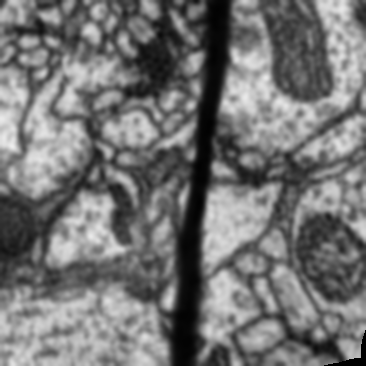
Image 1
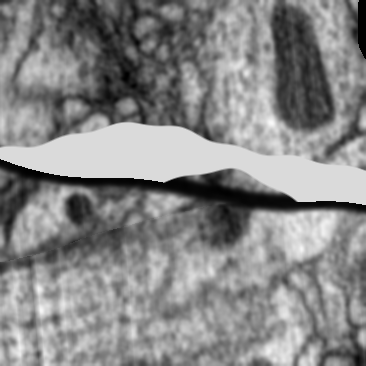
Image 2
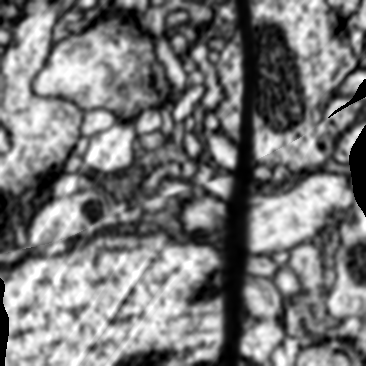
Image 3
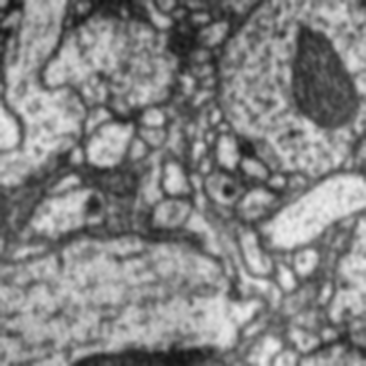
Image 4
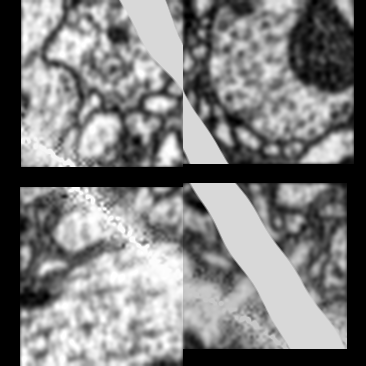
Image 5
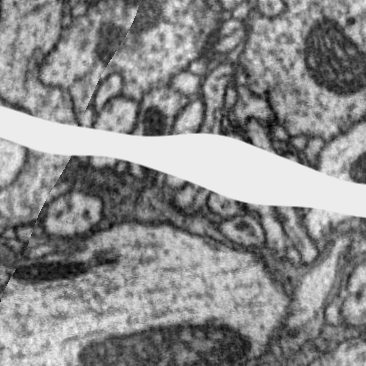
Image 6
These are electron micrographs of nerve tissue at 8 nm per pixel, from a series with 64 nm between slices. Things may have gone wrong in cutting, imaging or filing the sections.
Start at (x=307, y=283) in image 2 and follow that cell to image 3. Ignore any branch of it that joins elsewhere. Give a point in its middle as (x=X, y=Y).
(x=260, y=267)

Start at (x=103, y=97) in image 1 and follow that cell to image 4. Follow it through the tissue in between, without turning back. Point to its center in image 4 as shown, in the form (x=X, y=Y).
(x=98, y=116)

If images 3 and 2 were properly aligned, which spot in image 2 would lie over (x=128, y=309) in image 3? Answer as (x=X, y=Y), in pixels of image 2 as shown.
(x=110, y=313)

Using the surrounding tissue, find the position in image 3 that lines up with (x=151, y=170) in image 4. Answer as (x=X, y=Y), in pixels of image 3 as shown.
(x=149, y=176)

